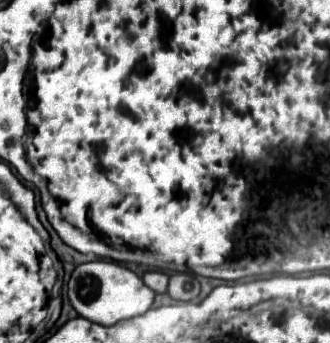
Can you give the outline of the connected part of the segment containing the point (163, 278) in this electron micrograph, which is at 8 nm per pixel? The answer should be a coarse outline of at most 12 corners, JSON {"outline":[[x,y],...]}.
{"outline":[[146,271],[142,279],[154,293],[164,293],[170,277]]}

